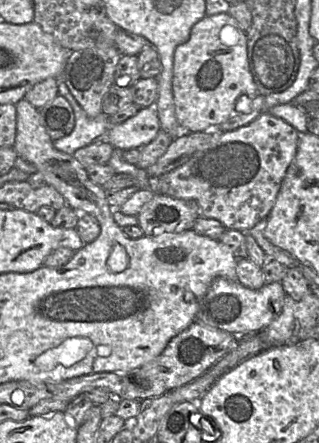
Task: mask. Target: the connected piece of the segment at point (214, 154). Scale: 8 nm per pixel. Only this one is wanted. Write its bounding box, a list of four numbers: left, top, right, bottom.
[158,110,299,232]

